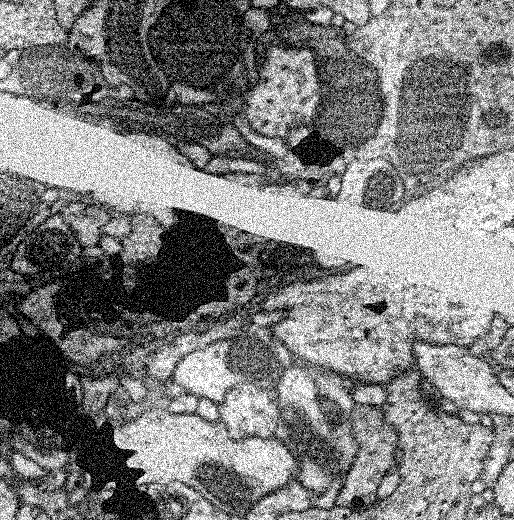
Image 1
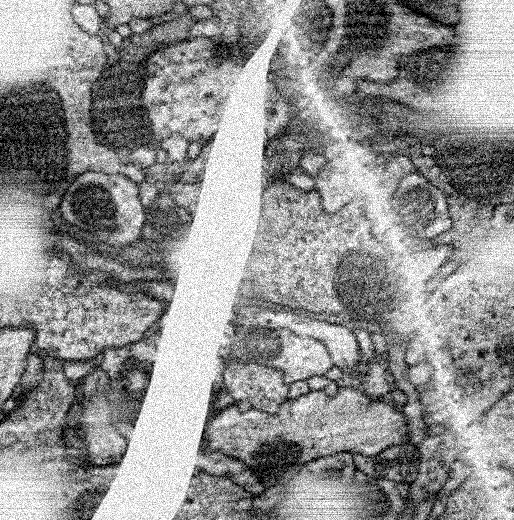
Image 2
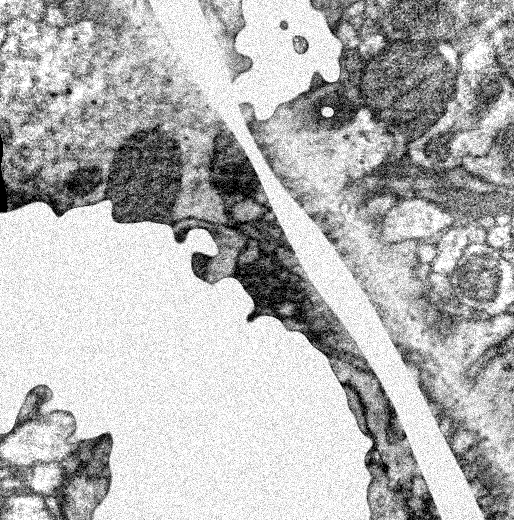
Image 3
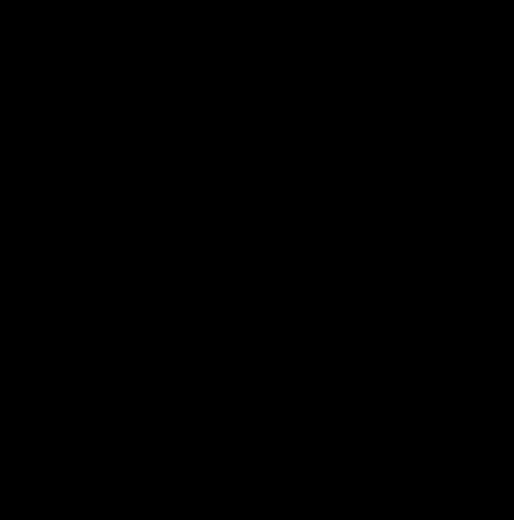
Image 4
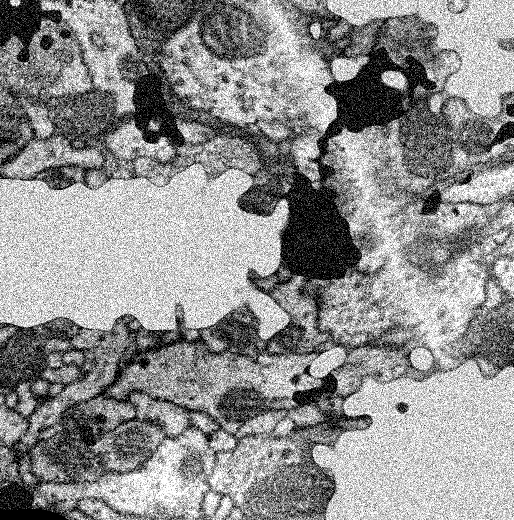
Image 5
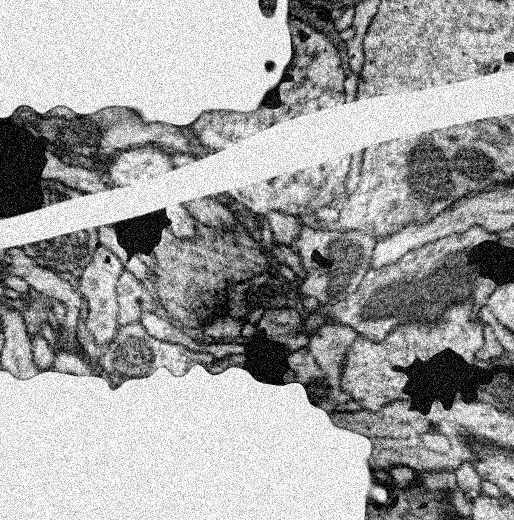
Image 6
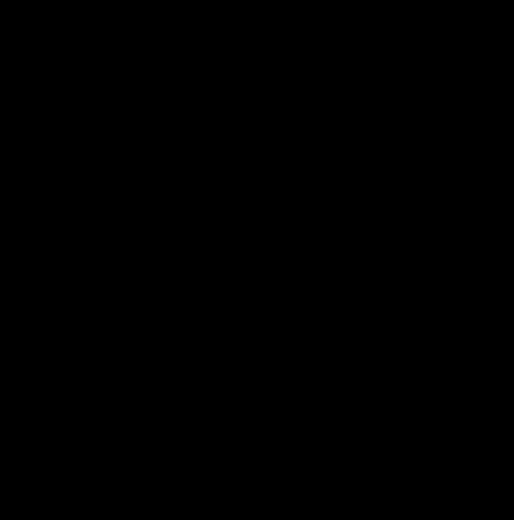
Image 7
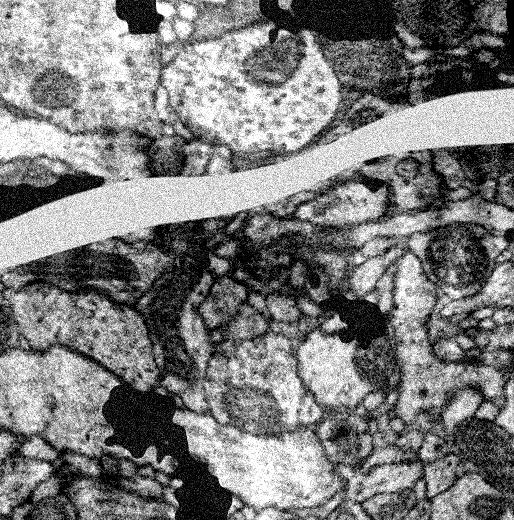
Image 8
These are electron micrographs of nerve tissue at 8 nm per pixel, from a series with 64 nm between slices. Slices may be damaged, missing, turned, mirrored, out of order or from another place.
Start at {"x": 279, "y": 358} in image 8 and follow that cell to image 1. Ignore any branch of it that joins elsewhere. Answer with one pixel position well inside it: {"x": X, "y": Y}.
{"x": 246, "y": 410}

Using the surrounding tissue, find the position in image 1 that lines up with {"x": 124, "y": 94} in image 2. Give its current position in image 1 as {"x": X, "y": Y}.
{"x": 344, "y": 83}

